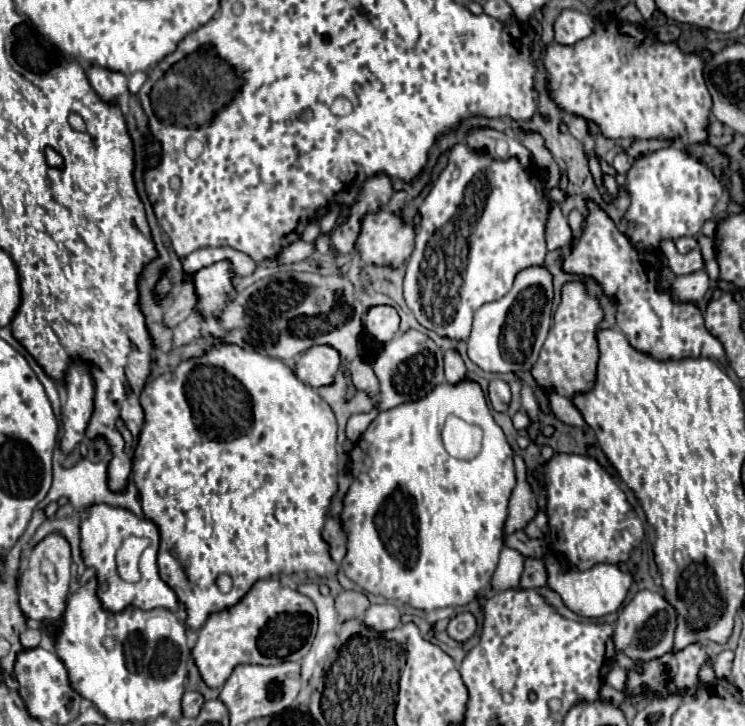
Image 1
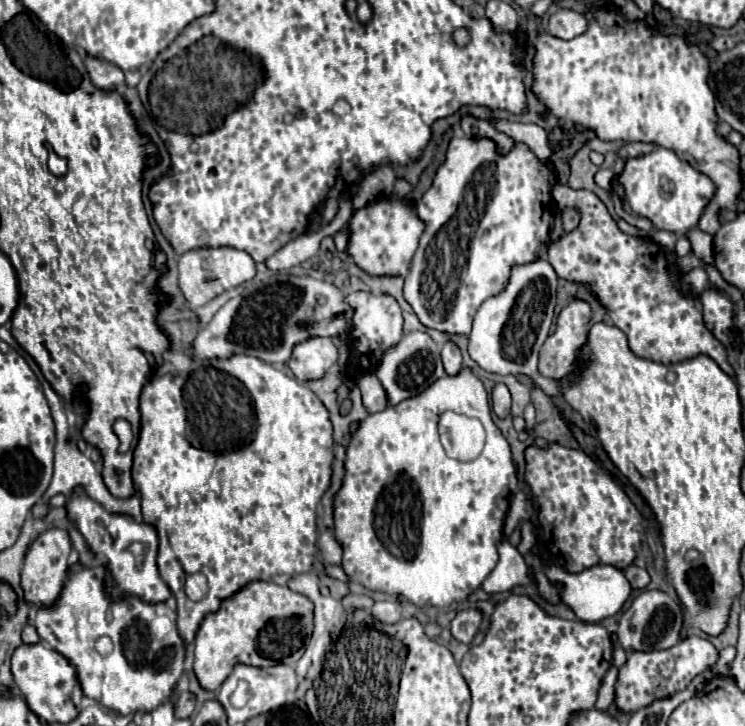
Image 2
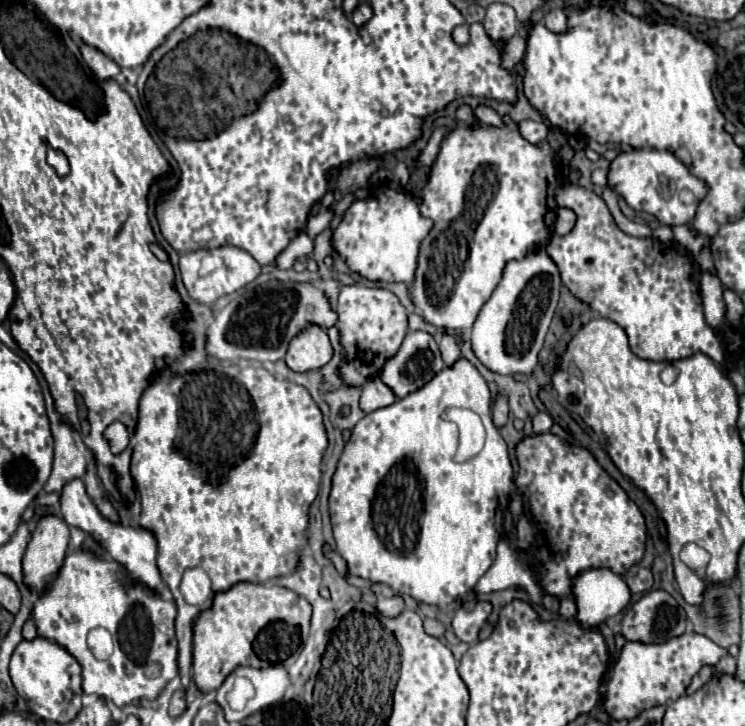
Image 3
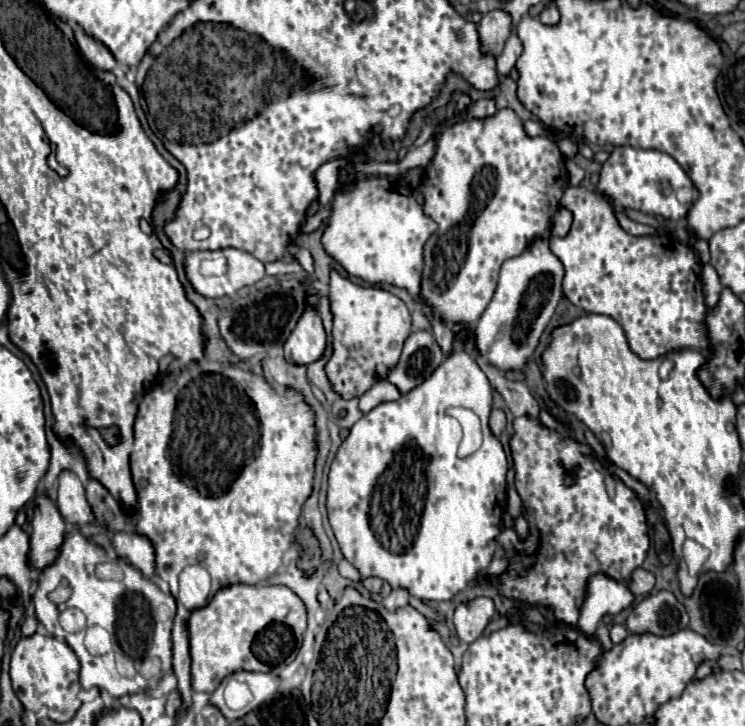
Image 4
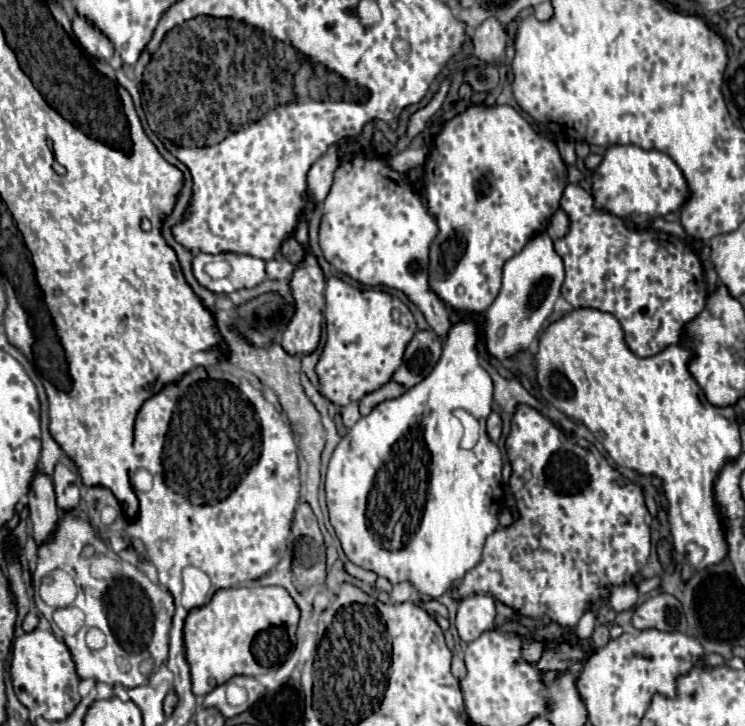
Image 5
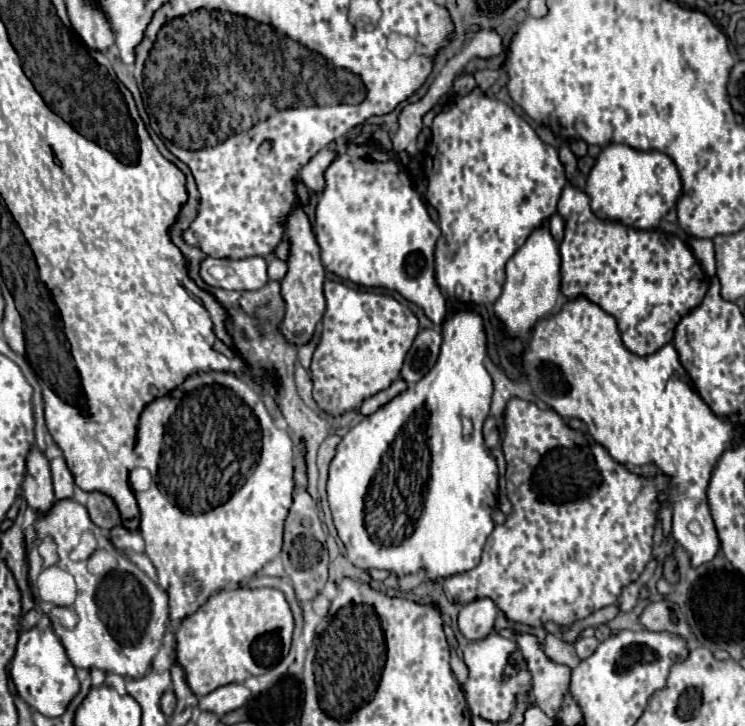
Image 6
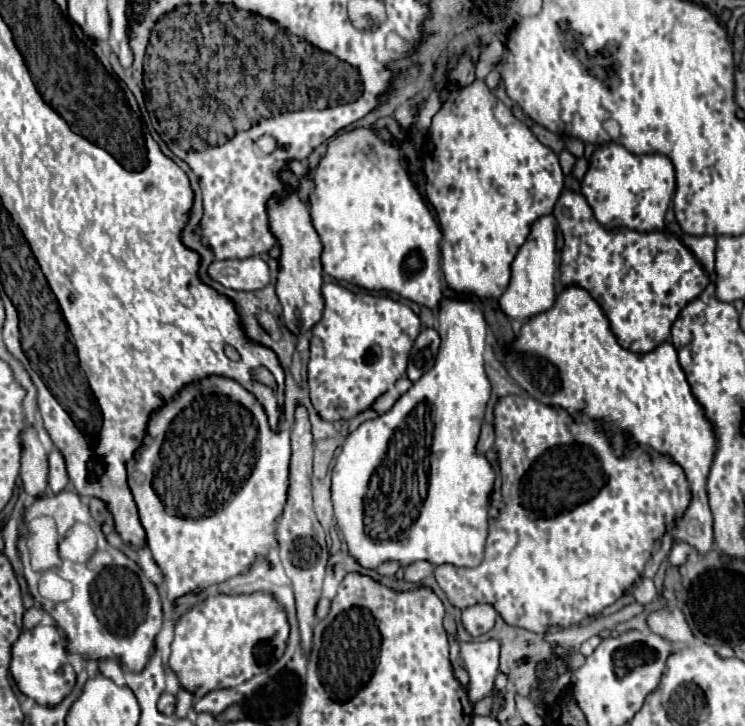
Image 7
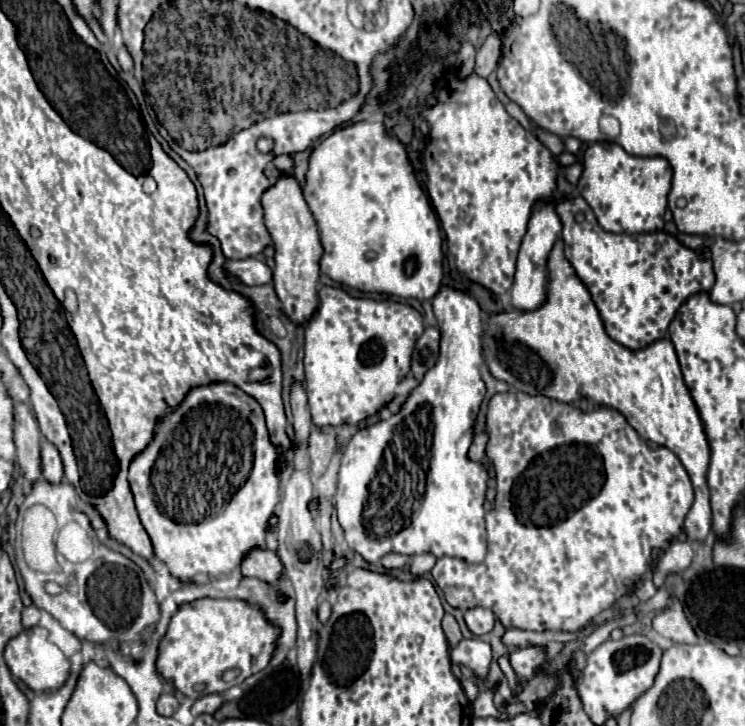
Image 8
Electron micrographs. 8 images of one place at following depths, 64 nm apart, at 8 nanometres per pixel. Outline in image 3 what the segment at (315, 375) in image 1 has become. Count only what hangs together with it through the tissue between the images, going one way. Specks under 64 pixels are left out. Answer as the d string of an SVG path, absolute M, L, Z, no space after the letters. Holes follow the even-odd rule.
M308 328L308 332L300 332L288 348L286 364L294 372L320 370L334 356L334 348L330 344L328 334L322 328Z

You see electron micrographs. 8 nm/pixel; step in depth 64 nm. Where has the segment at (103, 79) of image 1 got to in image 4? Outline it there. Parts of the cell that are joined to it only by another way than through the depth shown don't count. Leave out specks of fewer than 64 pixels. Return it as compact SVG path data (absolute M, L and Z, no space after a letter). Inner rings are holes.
M74 28L74 36L76 36L80 52L92 66L96 66L98 70L104 70L104 72L112 72L116 68L114 56L102 44L96 44L96 40L88 40L88 36L84 36L84 32L80 32L80 28Z

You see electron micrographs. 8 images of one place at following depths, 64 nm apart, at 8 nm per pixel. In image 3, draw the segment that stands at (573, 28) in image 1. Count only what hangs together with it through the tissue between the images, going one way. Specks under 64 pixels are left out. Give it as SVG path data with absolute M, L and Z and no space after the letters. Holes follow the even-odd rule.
M550 10L546 16L544 16L544 24L548 30L556 32L556 34L566 34L570 28L568 28L568 12L564 10Z

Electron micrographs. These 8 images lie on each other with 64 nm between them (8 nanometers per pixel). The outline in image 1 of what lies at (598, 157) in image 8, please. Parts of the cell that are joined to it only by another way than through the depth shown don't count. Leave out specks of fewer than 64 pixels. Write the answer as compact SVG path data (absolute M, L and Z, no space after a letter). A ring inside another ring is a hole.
M678 146L660 148L652 154L636 158L626 174L626 190L632 200L630 208L624 214L624 220L628 224L626 236L632 240L632 244L636 248L642 248L642 250L658 250L662 240L678 240L682 236L698 236L704 222L712 220L716 202L724 196L724 184L714 174L714 170Z

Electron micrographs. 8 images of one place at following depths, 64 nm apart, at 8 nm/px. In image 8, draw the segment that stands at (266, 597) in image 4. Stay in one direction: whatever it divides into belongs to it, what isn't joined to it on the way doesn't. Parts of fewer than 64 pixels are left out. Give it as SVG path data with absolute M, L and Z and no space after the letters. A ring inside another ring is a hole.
M202 598L194 600L186 606L182 606L170 620L168 624L168 640L160 644L160 656L156 662L158 672L166 680L174 680L174 686L188 698L198 700L200 696L206 696L208 692L224 692L232 686L242 684L248 676L264 670L276 650L276 642L280 638L282 630L272 624L266 616L264 610L250 604L248 600L238 600L238 598Z

